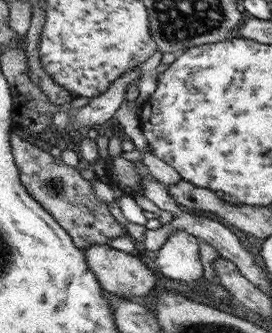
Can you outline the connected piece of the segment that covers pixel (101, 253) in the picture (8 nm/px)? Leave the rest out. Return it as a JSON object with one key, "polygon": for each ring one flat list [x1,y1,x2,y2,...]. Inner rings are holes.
{"polygon":[[90,244,83,251,88,267,95,274,95,278,99,281,103,291,141,302,141,298,149,294,157,284,157,271,147,267,147,264,141,261,137,255,125,253,104,244]]}

